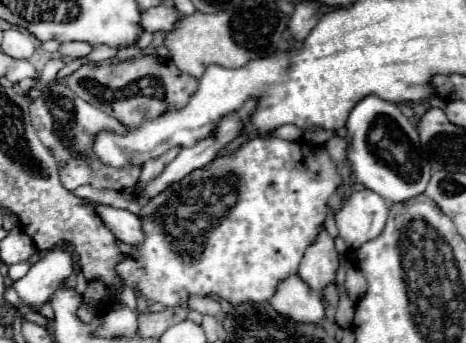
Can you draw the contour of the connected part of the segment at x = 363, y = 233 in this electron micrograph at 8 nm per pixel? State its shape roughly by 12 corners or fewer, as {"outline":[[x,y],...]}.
{"outline":[[356,190],[334,214],[340,238],[356,248],[380,234],[388,202]]}

